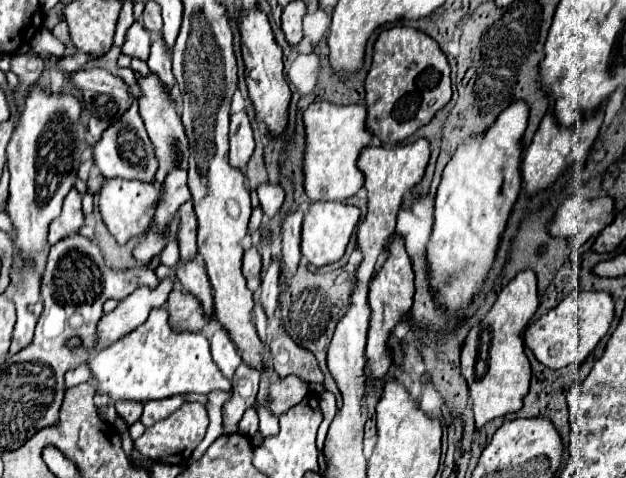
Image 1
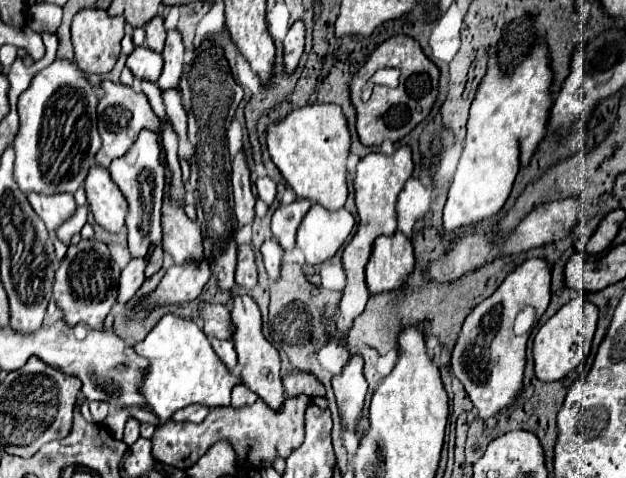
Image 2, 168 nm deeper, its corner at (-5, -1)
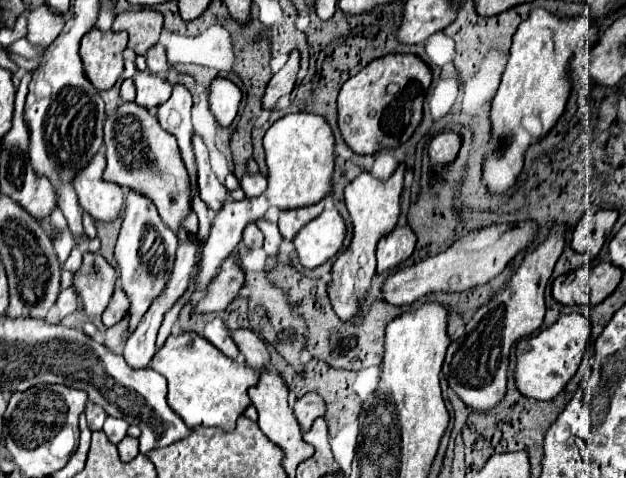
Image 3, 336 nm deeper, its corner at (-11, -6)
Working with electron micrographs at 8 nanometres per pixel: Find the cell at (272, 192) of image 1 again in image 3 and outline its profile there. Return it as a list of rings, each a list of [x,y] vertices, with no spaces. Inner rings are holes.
[[[245,174],[241,180],[241,188],[247,196],[261,196],[267,190],[267,178],[263,174]]]

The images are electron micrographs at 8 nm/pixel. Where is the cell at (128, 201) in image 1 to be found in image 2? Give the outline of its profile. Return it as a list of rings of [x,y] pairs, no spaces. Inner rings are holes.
[[[93,165],[89,169],[89,175],[85,179],[85,193],[97,225],[111,233],[125,229],[125,197],[121,197],[119,187],[113,183],[105,167]]]

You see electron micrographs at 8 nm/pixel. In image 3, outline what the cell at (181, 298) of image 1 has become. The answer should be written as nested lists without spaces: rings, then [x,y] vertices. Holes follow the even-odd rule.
[[[237,328],[231,330],[231,338],[235,340],[239,352],[243,354],[245,362],[255,368],[255,370],[263,370],[269,364],[269,352],[265,348],[265,344],[259,340],[259,336],[247,328]]]

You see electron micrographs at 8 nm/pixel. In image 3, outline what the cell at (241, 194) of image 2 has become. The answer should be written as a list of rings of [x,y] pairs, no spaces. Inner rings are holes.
[[[251,222],[251,224],[245,226],[245,230],[243,230],[243,242],[245,242],[245,246],[249,246],[249,248],[261,248],[261,246],[263,246],[263,234],[261,234],[261,230],[257,228],[255,222]]]

